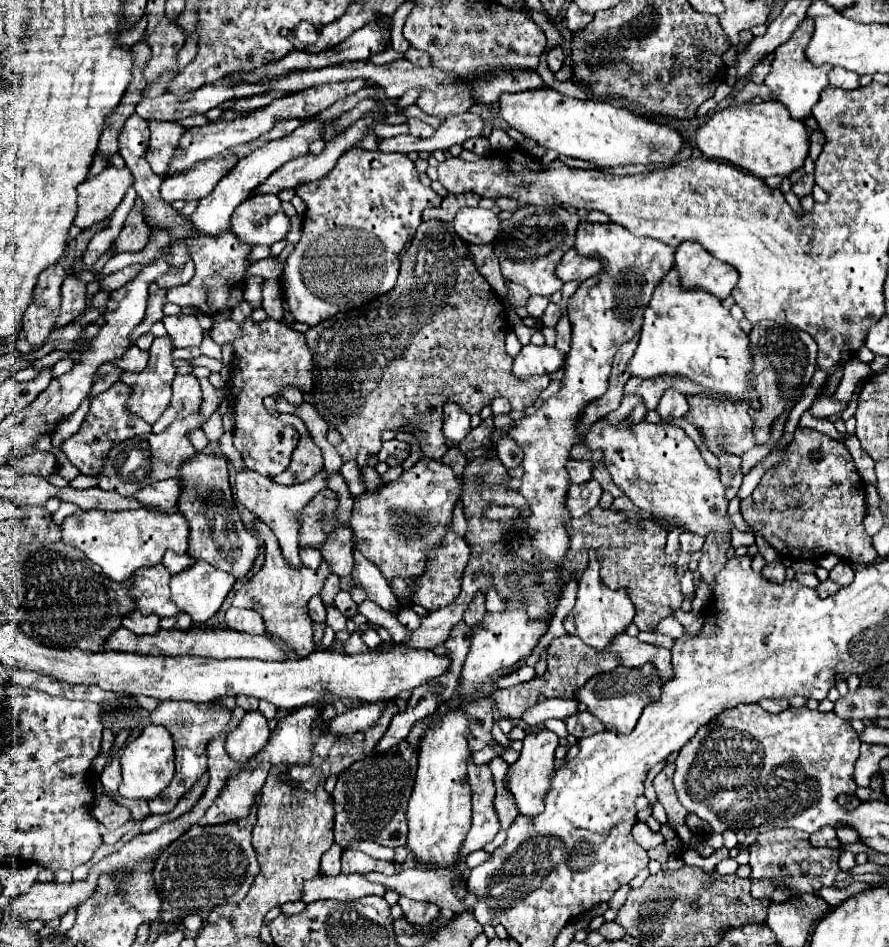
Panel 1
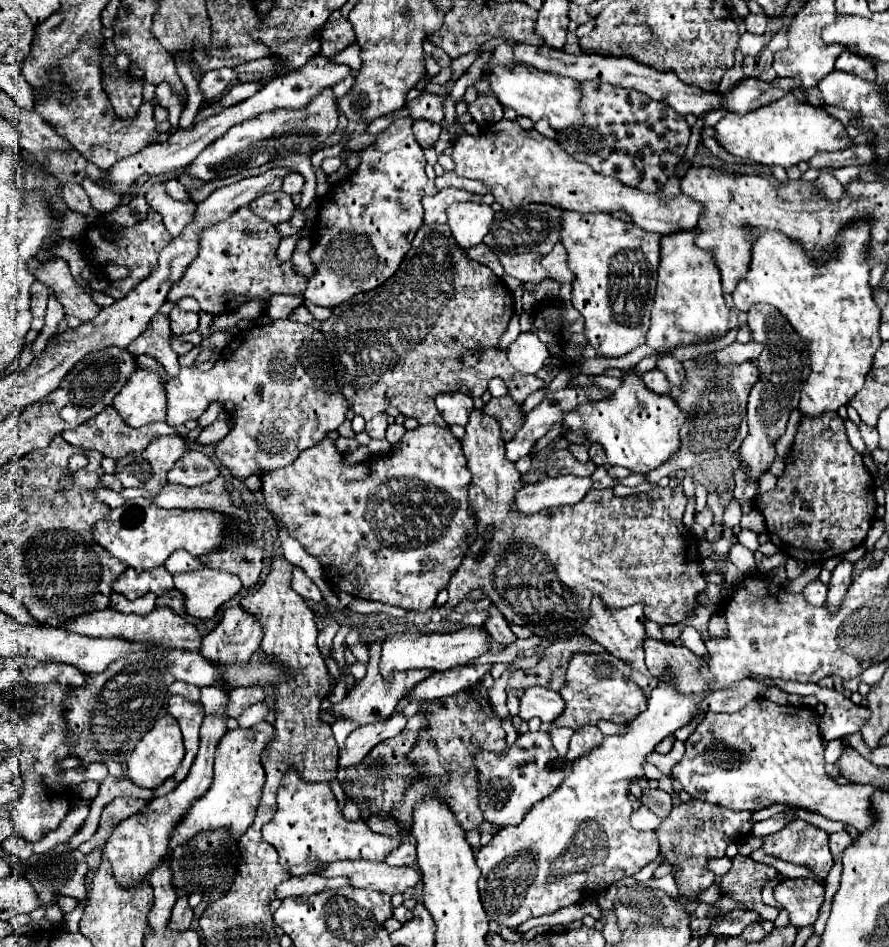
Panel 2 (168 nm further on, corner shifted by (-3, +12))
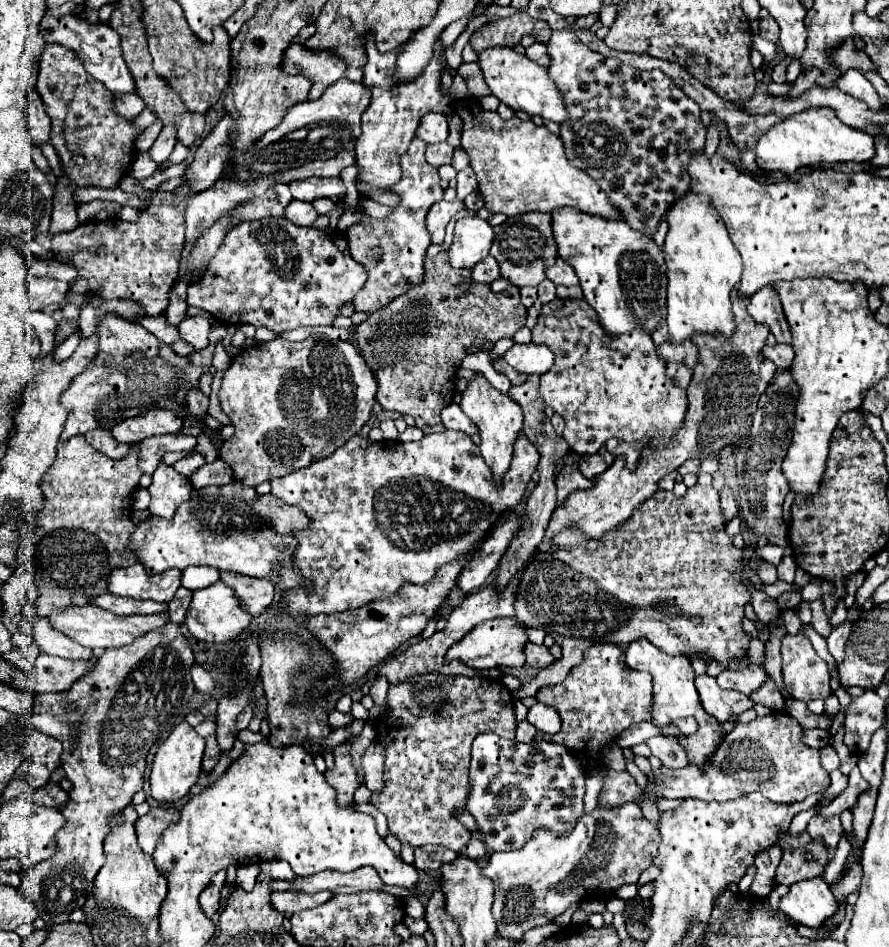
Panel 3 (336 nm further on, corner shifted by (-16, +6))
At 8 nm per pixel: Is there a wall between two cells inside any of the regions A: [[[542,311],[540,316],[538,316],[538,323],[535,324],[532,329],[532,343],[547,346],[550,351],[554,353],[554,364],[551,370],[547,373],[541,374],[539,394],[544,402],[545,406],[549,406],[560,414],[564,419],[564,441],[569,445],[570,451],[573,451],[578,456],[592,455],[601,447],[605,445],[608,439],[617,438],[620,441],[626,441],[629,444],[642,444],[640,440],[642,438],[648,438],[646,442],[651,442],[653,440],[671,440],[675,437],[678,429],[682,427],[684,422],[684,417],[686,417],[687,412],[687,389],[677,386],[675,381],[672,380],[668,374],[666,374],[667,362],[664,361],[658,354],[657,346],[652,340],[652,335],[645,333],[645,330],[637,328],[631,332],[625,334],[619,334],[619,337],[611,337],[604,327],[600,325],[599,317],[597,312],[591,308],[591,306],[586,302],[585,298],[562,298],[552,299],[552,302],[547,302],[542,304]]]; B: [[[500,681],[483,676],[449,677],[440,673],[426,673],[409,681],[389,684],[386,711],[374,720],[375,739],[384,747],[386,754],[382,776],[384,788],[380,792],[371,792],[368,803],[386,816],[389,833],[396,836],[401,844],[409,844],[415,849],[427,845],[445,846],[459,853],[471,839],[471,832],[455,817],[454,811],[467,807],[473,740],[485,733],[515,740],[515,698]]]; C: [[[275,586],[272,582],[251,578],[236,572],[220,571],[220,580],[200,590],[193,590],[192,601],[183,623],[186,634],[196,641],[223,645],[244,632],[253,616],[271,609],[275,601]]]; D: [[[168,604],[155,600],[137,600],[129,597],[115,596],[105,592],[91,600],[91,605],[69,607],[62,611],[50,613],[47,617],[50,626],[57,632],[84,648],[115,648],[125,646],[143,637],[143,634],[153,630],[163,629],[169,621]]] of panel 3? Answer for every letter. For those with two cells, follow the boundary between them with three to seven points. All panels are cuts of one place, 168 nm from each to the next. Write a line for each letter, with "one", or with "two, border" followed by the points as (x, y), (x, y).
A: one
B: one
C: two, border (220, 580), (233, 591), (242, 608), (252, 616)
D: two, border (91, 605), (102, 607), (119, 615), (166, 611)

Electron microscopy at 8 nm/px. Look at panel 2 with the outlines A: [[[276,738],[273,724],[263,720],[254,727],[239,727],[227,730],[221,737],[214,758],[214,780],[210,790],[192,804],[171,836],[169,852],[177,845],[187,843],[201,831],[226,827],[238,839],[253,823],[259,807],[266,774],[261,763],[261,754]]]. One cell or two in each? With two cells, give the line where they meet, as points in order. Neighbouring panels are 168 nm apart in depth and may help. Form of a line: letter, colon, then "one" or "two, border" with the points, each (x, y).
A: one

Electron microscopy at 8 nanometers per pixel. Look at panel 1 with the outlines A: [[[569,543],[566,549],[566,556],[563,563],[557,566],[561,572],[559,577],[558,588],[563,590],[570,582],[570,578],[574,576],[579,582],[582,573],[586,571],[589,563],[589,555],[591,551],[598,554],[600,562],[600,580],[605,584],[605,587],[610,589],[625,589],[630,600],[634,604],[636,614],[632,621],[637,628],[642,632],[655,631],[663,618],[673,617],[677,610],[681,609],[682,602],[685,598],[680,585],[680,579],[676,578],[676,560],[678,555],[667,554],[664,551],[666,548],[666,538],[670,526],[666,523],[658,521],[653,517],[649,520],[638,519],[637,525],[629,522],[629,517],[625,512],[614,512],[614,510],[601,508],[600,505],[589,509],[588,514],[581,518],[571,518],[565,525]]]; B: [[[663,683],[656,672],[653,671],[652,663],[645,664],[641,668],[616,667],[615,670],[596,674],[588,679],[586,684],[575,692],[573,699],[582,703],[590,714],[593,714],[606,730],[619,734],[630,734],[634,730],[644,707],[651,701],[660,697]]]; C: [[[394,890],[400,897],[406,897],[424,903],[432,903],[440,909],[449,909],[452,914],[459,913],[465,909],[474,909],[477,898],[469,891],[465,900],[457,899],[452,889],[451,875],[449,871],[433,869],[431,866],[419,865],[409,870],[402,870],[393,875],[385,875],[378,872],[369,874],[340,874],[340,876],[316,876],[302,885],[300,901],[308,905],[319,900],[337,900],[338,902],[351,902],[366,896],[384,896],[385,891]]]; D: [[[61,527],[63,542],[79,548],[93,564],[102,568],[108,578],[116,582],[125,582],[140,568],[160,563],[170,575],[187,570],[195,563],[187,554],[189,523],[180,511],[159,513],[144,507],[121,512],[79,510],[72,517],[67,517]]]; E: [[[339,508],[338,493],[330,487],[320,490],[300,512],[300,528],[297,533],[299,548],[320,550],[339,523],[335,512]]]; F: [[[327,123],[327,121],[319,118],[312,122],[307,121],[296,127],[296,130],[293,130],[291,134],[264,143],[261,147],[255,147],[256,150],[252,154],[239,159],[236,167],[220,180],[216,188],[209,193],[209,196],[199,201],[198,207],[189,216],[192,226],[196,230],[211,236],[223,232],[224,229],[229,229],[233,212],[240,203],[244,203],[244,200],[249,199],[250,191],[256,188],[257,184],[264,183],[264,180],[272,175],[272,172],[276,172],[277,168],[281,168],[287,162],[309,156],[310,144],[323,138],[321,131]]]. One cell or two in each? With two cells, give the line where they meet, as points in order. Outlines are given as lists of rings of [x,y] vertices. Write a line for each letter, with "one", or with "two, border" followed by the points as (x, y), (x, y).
A: one
B: one
C: two, border (364, 875), (366, 879), (378, 883), (385, 890)
D: two, border (186, 553), (180, 554), (168, 550), (163, 555), (161, 562)
E: one
F: one

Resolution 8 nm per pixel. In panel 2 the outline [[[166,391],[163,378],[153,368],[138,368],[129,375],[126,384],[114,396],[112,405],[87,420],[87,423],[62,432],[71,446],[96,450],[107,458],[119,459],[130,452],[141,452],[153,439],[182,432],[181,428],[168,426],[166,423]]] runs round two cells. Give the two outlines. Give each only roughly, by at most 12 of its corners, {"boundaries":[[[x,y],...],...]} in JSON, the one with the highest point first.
{"boundaries":[[[138,368],[114,396],[124,423],[166,422],[163,378]],[[109,405],[62,432],[76,448],[119,459],[180,432],[160,421],[132,428]]]}

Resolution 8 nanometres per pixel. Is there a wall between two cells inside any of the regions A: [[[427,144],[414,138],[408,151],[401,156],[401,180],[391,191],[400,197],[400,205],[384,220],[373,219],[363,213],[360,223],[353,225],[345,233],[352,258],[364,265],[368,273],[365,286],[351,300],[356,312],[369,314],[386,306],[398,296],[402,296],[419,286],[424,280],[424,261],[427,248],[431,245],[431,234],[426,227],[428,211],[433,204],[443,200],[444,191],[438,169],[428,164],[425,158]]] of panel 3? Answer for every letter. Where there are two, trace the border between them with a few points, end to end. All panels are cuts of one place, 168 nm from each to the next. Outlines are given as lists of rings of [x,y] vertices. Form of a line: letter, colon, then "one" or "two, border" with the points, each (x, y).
A: one

